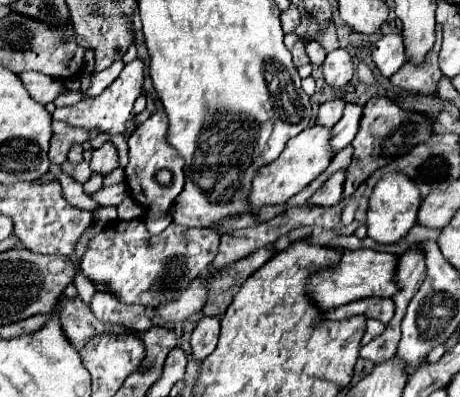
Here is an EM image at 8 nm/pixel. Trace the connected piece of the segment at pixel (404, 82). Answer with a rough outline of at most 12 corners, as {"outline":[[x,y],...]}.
{"outline":[[436,45],[422,65],[404,67],[390,79],[396,87],[416,95],[438,95],[442,71]]}

